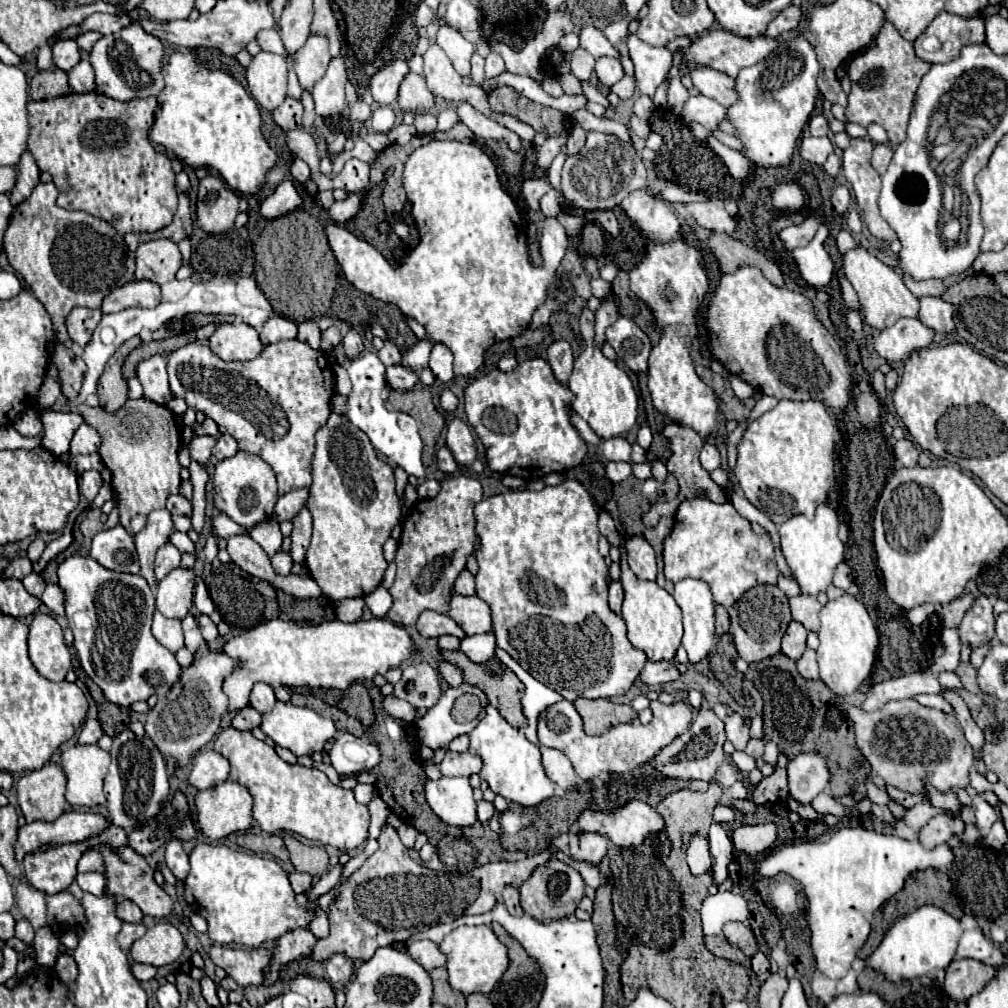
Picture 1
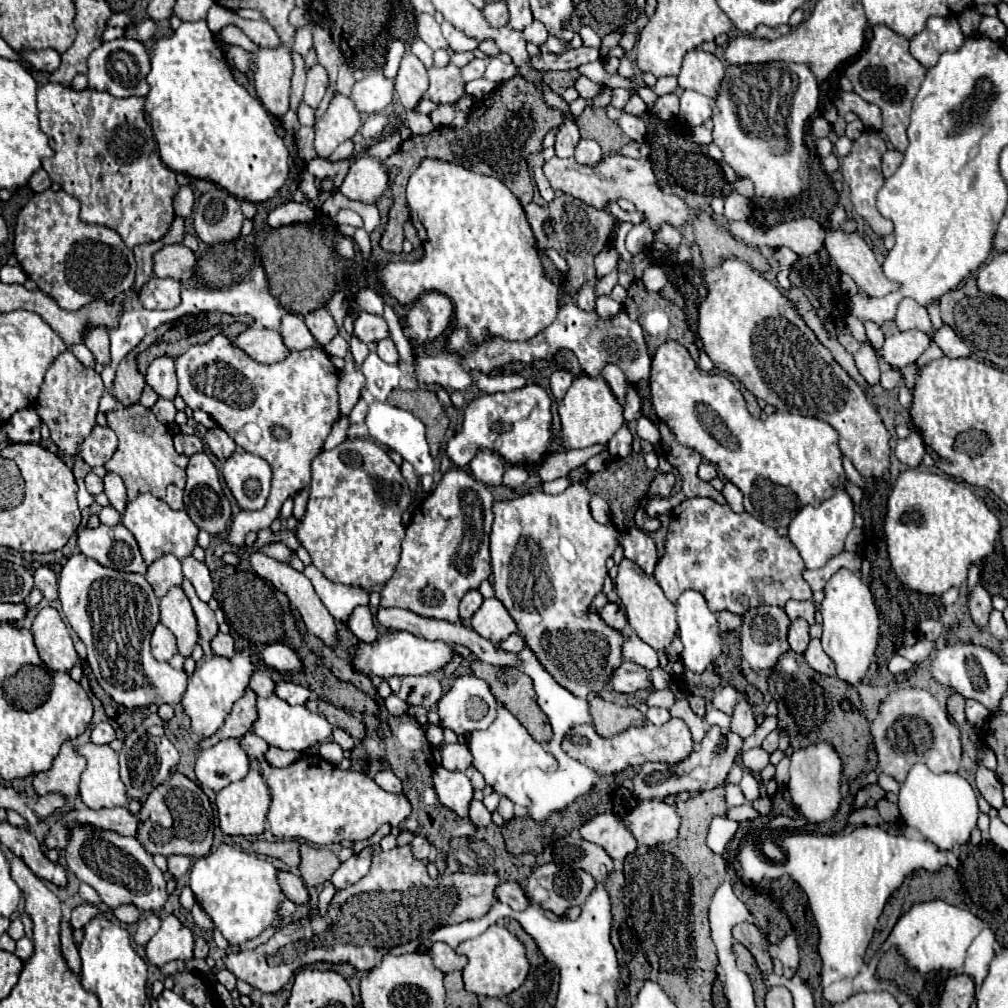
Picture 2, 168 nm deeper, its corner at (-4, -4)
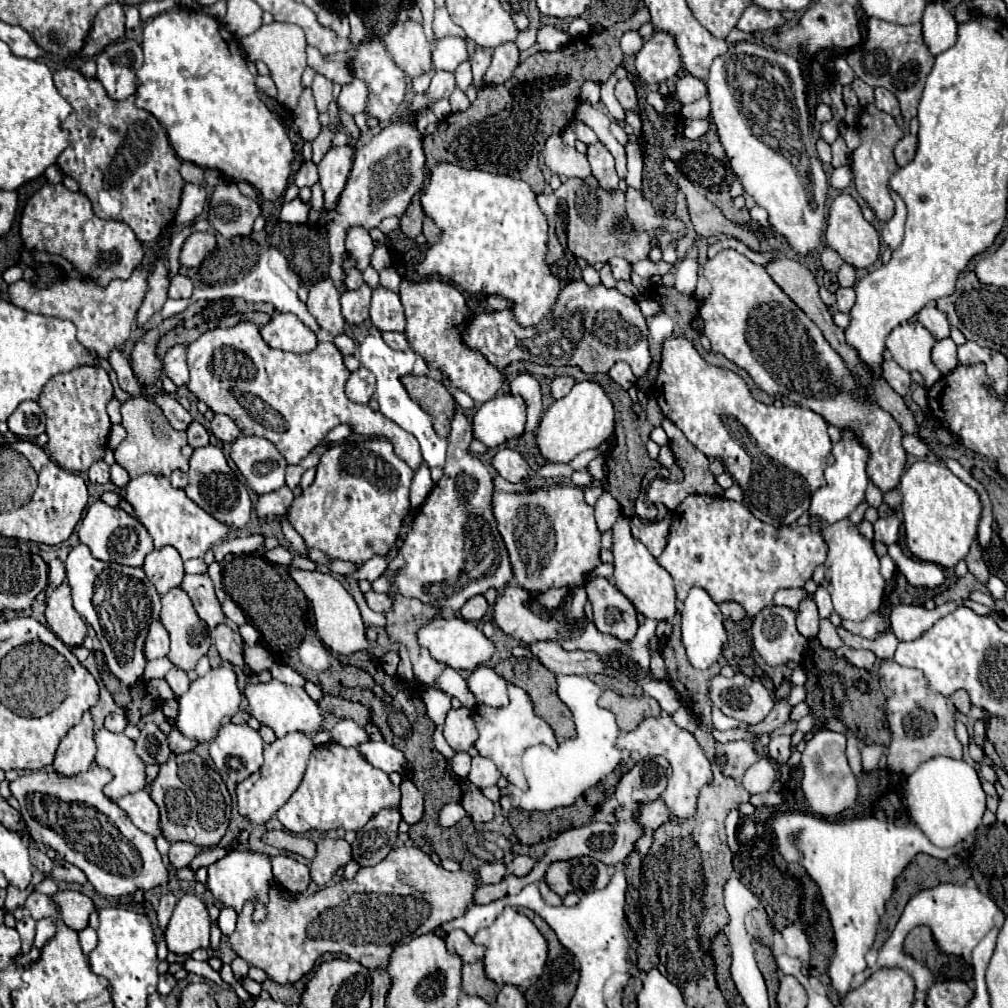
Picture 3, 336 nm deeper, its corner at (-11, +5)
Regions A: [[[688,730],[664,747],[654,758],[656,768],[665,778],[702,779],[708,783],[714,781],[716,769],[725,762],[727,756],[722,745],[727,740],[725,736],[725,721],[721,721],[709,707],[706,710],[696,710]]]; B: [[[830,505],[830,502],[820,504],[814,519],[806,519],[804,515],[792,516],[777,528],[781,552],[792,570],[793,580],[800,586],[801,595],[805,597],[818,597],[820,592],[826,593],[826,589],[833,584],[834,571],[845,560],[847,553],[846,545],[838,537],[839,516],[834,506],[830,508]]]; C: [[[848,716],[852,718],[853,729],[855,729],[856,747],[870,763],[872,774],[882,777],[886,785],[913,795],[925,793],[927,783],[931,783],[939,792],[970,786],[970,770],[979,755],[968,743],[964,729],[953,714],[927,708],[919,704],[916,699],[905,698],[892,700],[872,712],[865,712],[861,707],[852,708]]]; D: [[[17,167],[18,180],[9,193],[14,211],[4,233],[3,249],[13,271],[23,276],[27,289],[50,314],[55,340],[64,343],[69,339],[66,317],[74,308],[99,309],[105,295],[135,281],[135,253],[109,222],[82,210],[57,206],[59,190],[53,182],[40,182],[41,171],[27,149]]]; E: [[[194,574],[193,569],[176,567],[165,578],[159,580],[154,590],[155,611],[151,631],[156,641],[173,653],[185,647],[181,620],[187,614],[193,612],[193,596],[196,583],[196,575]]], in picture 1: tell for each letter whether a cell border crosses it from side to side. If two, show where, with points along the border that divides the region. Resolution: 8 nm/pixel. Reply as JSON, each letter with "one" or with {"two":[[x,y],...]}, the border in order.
{"A":"one","B":"one","C":"one","D":{"two":[[39,181],[29,196],[14,207]]},"E":{"two":[[155,609],[166,617],[173,617],[180,621]]}}

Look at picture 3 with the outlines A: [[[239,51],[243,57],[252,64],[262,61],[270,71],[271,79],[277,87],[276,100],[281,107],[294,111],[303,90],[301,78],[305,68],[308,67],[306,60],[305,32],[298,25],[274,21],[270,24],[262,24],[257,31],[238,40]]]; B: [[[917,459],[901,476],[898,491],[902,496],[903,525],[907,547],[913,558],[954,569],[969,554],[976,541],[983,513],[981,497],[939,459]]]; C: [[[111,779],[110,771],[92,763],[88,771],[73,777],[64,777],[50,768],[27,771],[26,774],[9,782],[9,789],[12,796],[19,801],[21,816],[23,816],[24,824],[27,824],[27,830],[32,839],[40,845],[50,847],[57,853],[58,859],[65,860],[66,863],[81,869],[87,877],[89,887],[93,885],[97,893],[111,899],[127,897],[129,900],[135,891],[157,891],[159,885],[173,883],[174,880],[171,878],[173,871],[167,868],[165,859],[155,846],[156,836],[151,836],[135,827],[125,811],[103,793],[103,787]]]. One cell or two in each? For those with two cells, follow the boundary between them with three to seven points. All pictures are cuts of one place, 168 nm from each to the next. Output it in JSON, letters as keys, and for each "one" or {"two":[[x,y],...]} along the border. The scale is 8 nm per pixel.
{"A":"one","B":"one","C":"one"}

